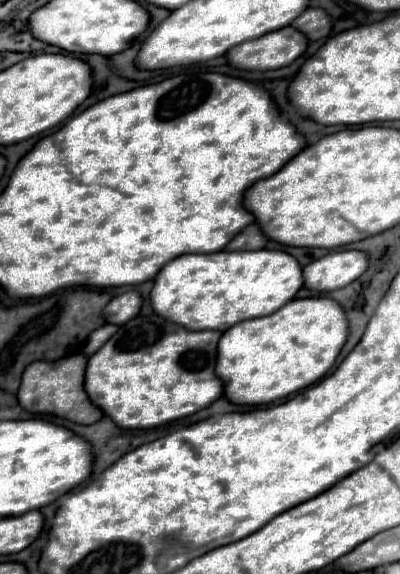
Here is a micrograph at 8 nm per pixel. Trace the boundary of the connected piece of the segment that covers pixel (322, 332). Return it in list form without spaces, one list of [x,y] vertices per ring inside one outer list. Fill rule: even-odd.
[[[330,297],[294,299],[272,315],[248,319],[224,331],[218,343],[216,373],[224,381],[230,401],[272,403],[318,381],[336,361],[346,337],[348,319],[338,301]]]

